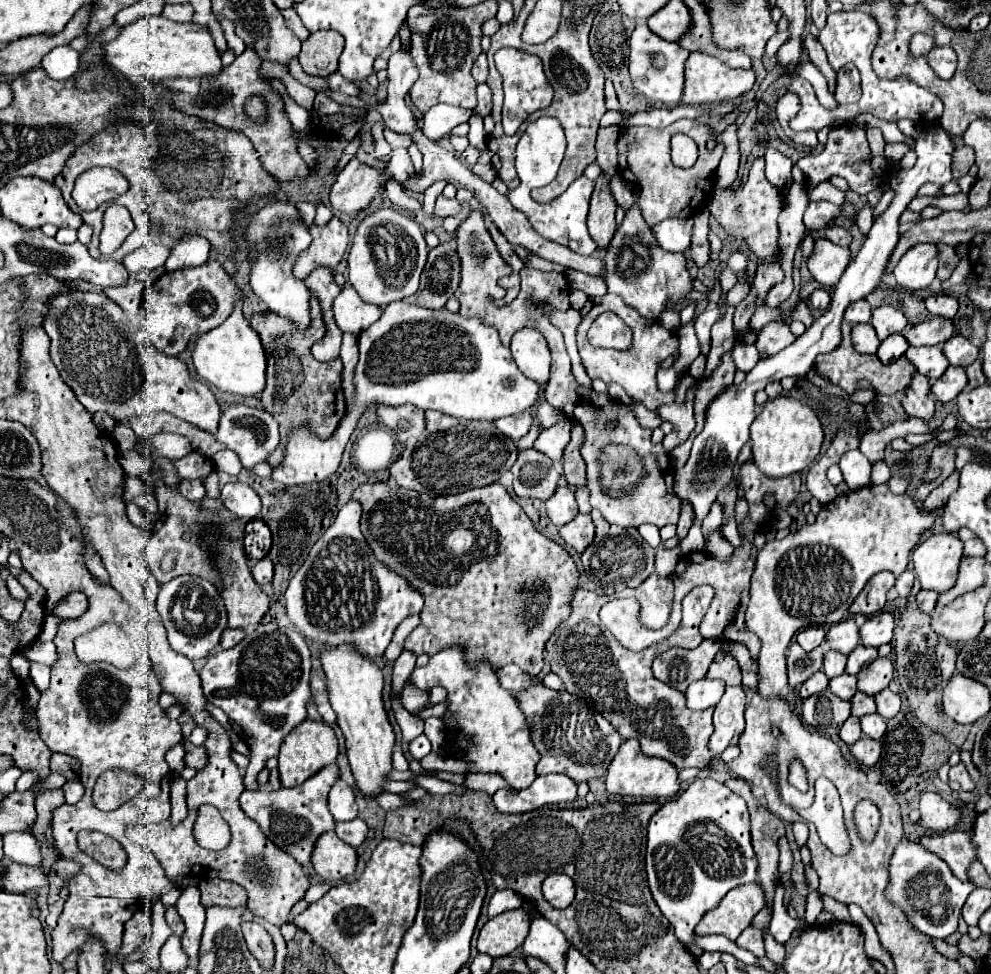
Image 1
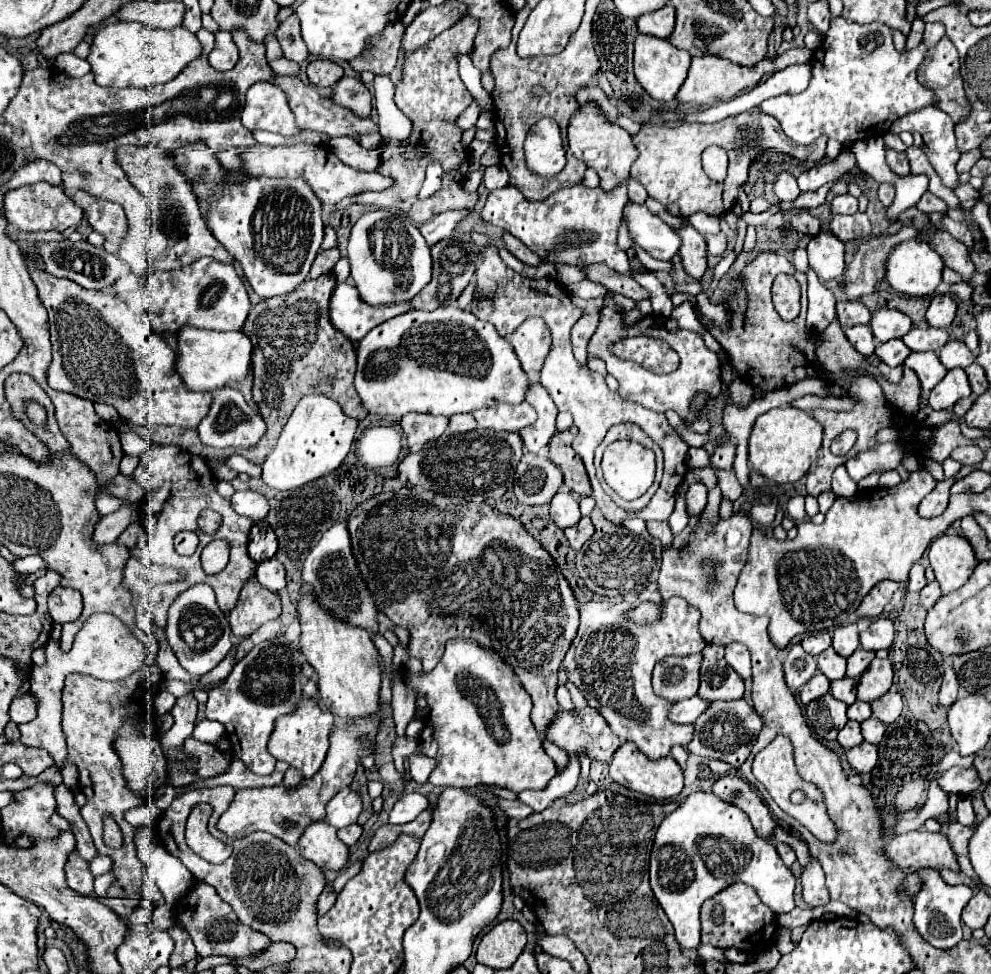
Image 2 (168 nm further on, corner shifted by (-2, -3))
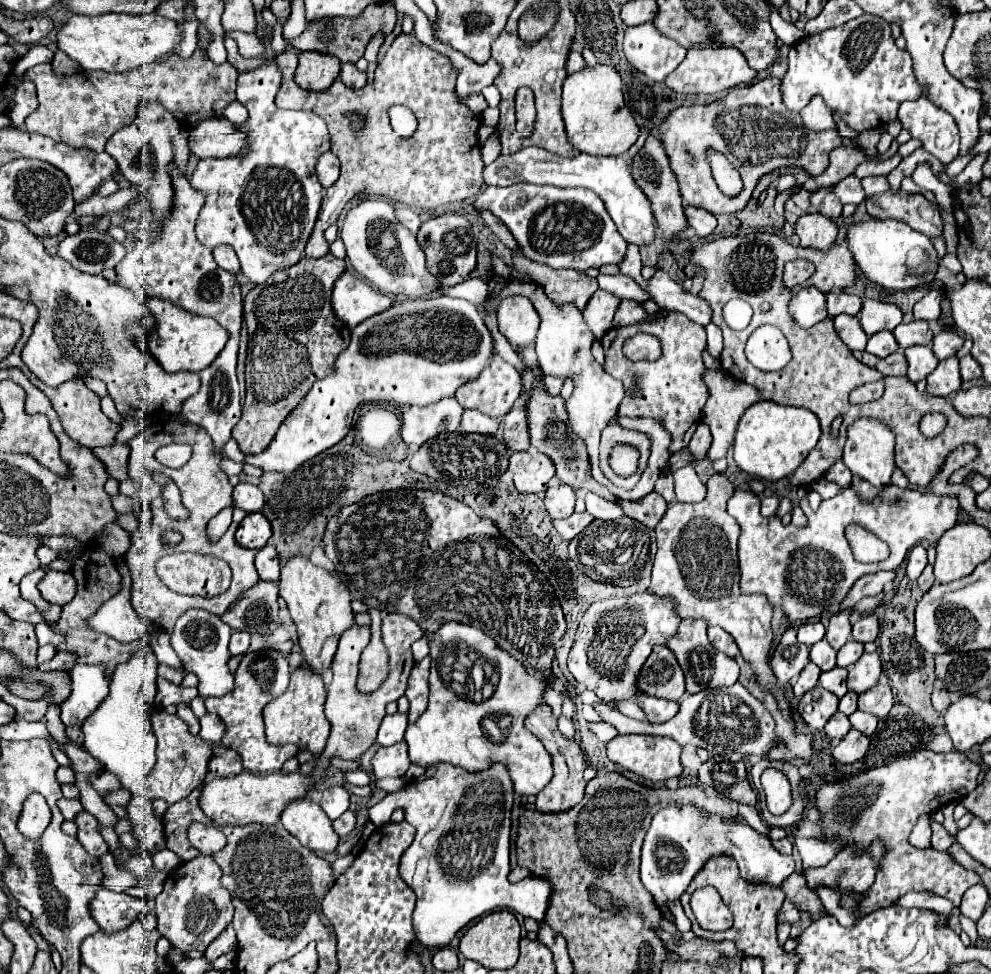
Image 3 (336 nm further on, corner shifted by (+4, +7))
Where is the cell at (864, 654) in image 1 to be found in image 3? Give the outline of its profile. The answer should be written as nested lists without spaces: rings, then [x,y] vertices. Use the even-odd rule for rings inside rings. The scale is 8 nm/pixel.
[[[849,640],[839,652],[837,652],[837,666],[841,668],[847,668],[851,664],[855,664],[855,660],[863,654],[863,644],[861,642],[855,642],[855,640]]]

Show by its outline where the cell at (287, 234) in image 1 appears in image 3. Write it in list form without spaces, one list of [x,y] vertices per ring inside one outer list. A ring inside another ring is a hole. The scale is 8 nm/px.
[[[271,56],[265,58],[269,60],[267,66],[241,72],[237,78],[237,100],[249,110],[249,120],[241,126],[241,130],[249,136],[249,146],[245,152],[241,152],[241,156],[225,160],[201,160],[191,178],[191,186],[205,196],[205,204],[197,216],[195,226],[199,242],[209,248],[215,248],[217,244],[233,246],[243,274],[253,284],[263,284],[275,272],[295,266],[301,260],[305,244],[317,222],[323,198],[323,188],[315,174],[315,162],[321,152],[329,150],[329,132],[325,120],[307,110],[281,110],[275,106],[275,94],[281,86],[281,72],[273,64]]]

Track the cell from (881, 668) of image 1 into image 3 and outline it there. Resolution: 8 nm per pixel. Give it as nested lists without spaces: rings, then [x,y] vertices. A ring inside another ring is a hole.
[[[865,652],[847,670],[849,670],[849,676],[847,676],[849,690],[861,694],[861,692],[873,688],[879,682],[879,676],[883,672],[883,666],[881,666],[881,660],[879,660],[879,654],[877,652],[873,652],[873,654],[867,654]]]

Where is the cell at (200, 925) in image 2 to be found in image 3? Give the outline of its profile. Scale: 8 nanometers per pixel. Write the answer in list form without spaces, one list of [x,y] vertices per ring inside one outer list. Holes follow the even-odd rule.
[[[199,854],[197,858],[179,864],[173,872],[169,872],[165,880],[163,892],[155,898],[157,912],[157,930],[171,942],[171,946],[181,950],[205,950],[233,920],[233,904],[231,894],[221,888],[221,870],[213,862]],[[205,884],[217,886],[205,886]]]

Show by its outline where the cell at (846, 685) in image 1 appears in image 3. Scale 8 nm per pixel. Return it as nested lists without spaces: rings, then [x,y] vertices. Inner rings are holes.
[[[833,668],[833,670],[827,670],[827,672],[821,672],[821,678],[819,678],[819,684],[833,692],[837,698],[843,698],[847,694],[847,684],[845,684],[845,678],[847,678],[847,670],[845,668]]]

